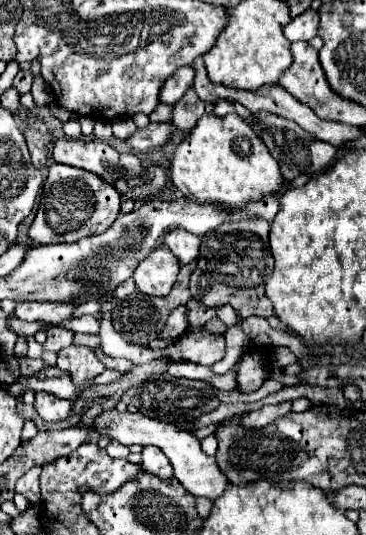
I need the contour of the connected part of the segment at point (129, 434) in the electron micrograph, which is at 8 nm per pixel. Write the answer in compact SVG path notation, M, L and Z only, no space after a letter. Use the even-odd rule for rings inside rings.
M115 408L113 410L105 410L101 416L97 416L95 418L95 426L97 426L97 432L101 436L111 436L113 440L117 440L117 442L121 442L125 446L131 446L131 444L141 444L141 446L153 444L153 446L161 448L163 454L169 458L169 462L173 466L173 472L177 474L175 478L193 496L205 496L209 500L215 500L215 498L219 498L223 494L223 490L227 486L227 478L223 478L223 474L221 474L221 470L219 470L217 462L215 462L215 456L203 454L201 442L187 430L173 428L171 424L147 418L147 416L139 414L139 412L137 414L117 412Z

